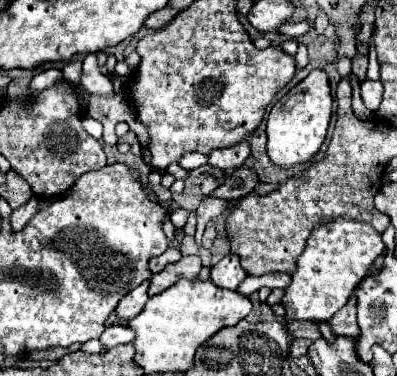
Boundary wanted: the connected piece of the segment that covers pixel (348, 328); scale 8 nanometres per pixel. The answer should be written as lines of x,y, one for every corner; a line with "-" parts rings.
353,290
351,298
347,300
347,304
333,314
333,318
327,322
331,326
331,332
335,336
349,336
353,340
357,340
359,336
359,326
357,326
357,290

